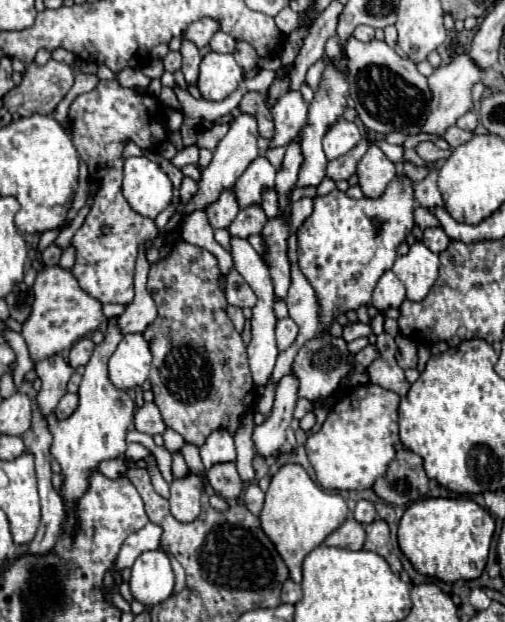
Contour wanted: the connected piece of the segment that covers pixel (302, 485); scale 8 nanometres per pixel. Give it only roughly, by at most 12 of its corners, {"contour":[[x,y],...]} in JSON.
{"contour":[[301,465],[271,479],[259,519],[301,583],[305,555],[347,519]]}

